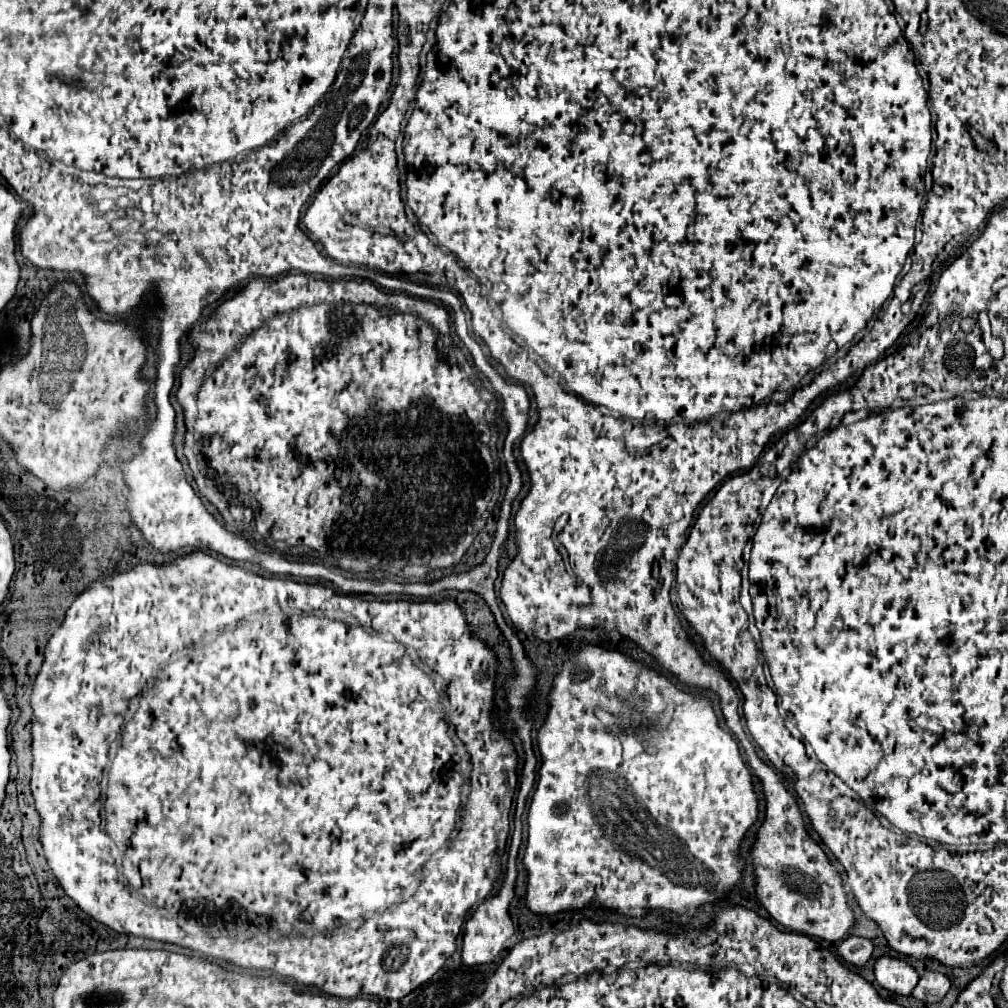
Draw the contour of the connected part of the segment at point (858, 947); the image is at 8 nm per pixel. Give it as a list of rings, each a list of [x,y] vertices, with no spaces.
[[[848,936],[838,944],[836,952],[846,962],[850,962],[854,966],[864,966],[868,962],[868,958],[872,956],[872,942],[862,936]]]

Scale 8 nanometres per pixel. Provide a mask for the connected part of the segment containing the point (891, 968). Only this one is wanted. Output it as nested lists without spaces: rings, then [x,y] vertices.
[[[892,956],[876,958],[874,974],[882,988],[896,994],[910,994],[918,982],[918,972],[908,962]]]

